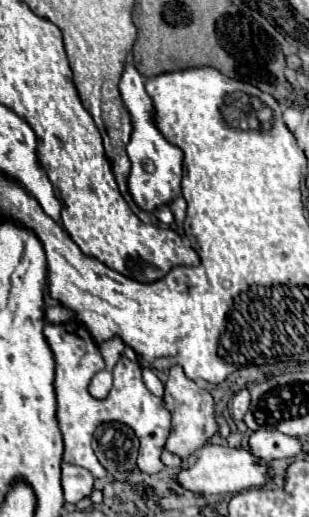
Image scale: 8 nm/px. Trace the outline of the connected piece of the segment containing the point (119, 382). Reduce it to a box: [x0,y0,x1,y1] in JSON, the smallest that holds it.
[43,321,171,477]

